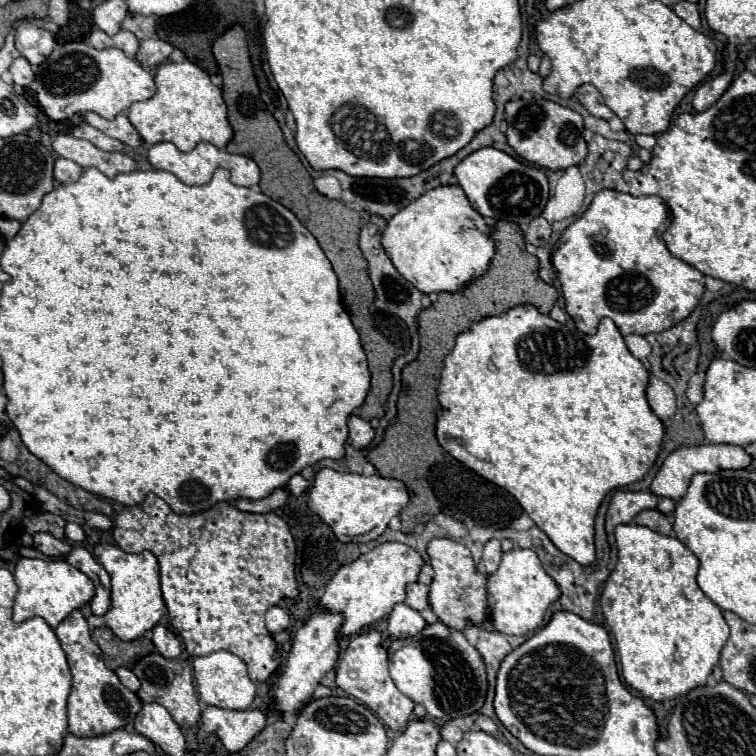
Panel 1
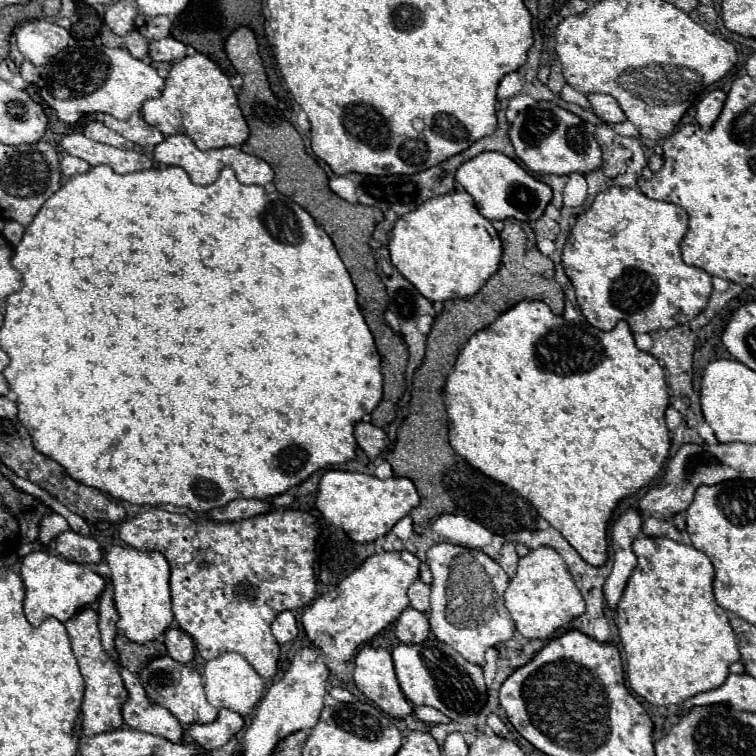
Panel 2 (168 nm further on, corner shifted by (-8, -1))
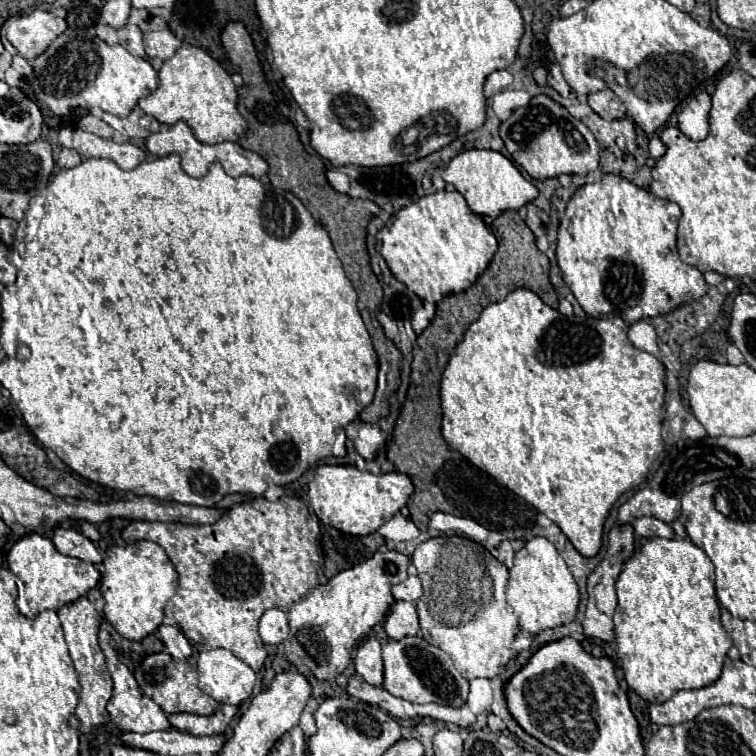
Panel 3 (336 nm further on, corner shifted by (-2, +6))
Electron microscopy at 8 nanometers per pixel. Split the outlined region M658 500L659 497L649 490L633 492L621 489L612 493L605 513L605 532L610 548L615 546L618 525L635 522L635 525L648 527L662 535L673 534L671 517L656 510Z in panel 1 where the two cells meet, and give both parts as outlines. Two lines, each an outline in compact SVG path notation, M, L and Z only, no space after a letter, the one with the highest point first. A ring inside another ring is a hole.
M621 489L612 493L605 513L605 532L610 548L615 546L615 528L633 523L640 511L656 509L658 500L659 497L649 490L633 492Z
M656 509L640 511L640 514L636 514L634 518L635 525L642 525L662 533L662 535L673 534L673 522L671 517L660 513Z

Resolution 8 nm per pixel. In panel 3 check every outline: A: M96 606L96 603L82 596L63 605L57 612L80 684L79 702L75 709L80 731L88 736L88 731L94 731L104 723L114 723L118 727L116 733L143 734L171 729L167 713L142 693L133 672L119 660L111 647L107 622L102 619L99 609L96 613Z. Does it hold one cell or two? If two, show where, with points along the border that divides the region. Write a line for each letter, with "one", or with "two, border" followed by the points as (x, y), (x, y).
A: two, border (102, 619), (97, 639), (112, 684), (111, 695), (105, 704), (109, 722)

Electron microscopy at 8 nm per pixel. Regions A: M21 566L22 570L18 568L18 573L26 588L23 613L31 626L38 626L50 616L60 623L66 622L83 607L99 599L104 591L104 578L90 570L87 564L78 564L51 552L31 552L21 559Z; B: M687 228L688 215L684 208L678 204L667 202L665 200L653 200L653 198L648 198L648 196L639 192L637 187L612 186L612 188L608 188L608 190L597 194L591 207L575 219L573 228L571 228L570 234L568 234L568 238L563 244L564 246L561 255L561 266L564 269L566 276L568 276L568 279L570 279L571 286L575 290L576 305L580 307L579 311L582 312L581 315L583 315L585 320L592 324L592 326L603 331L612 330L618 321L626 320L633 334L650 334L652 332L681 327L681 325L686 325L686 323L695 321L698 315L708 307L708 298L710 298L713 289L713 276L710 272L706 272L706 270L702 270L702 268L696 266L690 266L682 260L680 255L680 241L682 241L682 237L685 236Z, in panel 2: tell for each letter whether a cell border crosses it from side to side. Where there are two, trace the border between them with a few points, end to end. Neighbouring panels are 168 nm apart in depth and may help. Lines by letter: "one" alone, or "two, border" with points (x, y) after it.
A: one
B: one

